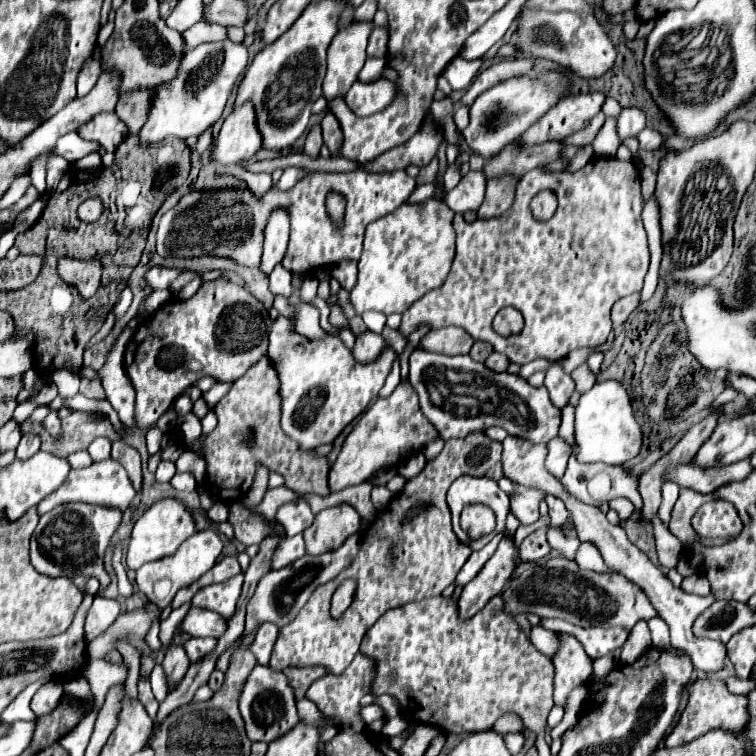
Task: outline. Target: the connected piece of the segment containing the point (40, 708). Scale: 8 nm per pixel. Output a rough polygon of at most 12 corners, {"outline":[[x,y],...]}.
{"outline":[[58,681],[42,685],[32,697],[32,711],[48,715],[64,689]]}

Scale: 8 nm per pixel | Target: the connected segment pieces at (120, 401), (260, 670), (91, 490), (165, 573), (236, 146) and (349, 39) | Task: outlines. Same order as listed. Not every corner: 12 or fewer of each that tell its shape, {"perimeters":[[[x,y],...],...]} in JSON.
{"perimeters":[[[124,327],[104,367],[94,371],[106,399],[127,427],[134,419],[134,387],[124,369],[132,331]],[[256,665],[240,695],[250,741],[298,723],[282,671]],[[114,459],[70,471],[38,513],[70,501],[126,511],[136,489]],[[200,531],[164,559],[136,571],[138,589],[168,607],[200,579],[222,541]],[[250,103],[234,109],[216,137],[214,159],[236,165],[262,147]],[[354,21],[328,47],[326,101],[346,95],[364,61],[372,23]]]}

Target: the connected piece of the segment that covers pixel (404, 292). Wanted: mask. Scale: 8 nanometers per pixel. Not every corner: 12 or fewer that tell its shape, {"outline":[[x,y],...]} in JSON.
{"outline":[[428,199],[370,223],[348,319],[442,287],[454,211]]}

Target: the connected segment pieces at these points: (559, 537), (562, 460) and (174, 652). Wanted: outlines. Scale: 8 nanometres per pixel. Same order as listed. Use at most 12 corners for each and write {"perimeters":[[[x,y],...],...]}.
{"perimeters":[[[571,518],[564,527],[548,527],[550,547],[575,560],[578,537]],[[560,435],[552,439],[546,467],[558,479],[564,475],[572,445]],[[170,645],[162,661],[168,685],[180,685],[190,667],[184,647]]]}

